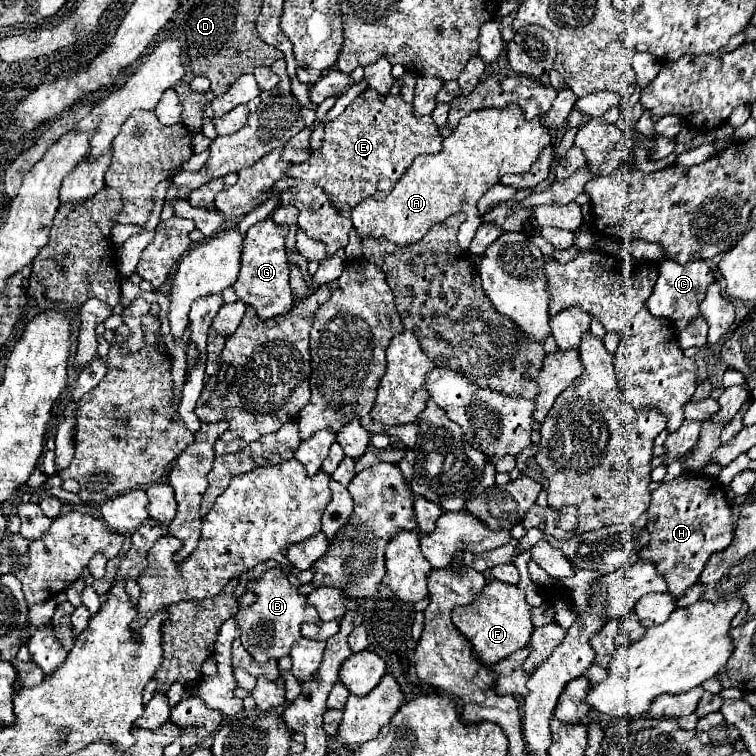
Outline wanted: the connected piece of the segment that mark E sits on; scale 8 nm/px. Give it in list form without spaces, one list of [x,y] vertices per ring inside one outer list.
[[[395,80],[391,92],[381,100],[375,90],[359,94],[345,112],[325,124],[325,140],[317,154],[303,164],[287,170],[297,180],[295,188],[285,190],[281,204],[299,208],[299,228],[317,242],[327,244],[327,256],[347,246],[351,230],[351,210],[365,198],[387,196],[403,172],[419,154],[437,154],[441,150],[441,134],[431,116],[415,118],[413,106],[403,102],[399,94],[401,82]]]

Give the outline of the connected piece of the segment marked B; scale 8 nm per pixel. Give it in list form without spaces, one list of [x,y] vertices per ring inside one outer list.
[[[269,568],[259,578],[251,578],[245,586],[245,592],[247,590],[255,590],[255,602],[247,606],[247,610],[239,610],[239,640],[243,648],[261,664],[269,658],[279,660],[287,656],[291,646],[301,638],[301,624],[319,620],[315,606],[307,604],[307,598],[299,594],[281,568]]]

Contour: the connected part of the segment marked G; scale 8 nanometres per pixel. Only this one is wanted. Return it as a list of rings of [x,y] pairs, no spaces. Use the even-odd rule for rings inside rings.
[[[271,218],[253,224],[245,236],[245,248],[241,256],[241,272],[237,282],[233,284],[239,300],[247,302],[255,308],[259,318],[269,320],[279,314],[287,314],[293,304],[293,296],[289,290],[289,262],[285,254],[285,236],[289,228],[275,224]]]

